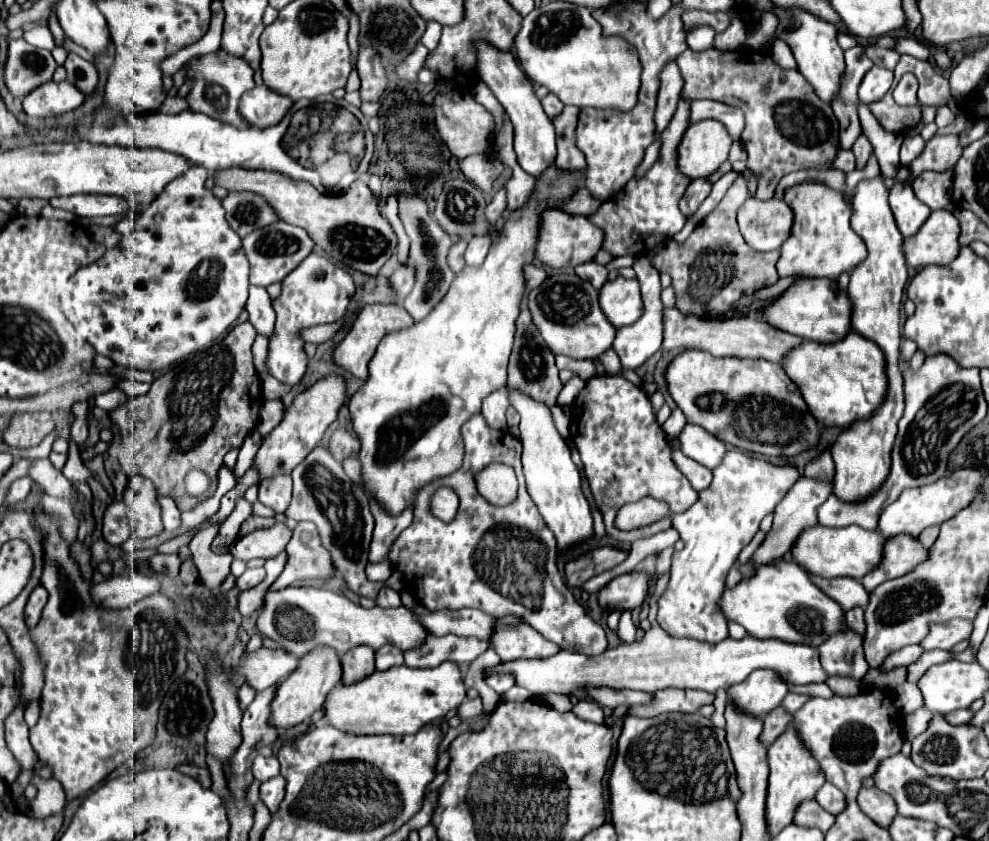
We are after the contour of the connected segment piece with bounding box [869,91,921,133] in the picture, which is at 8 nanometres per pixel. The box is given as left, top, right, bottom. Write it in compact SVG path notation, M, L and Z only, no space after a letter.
M891 91L881 101L871 103L869 109L875 111L877 121L887 131L893 131L893 133L903 133L903 131L915 127L919 123L919 117L921 117L919 107L897 107Z

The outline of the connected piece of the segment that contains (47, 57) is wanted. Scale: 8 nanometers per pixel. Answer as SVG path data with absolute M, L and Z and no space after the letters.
M23 39L11 41L5 61L5 85L13 97L23 99L33 89L49 83L57 63L47 49L37 49Z

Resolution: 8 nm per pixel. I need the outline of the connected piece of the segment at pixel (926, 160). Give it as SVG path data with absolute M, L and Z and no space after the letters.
M943 135L943 137L933 137L927 141L925 151L909 163L913 177L931 169L931 171L949 171L957 165L957 159L961 157L961 143L959 135Z

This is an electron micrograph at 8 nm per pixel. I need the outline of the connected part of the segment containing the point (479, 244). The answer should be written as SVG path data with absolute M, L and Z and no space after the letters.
M473 237L467 245L467 251L465 251L465 263L471 265L471 267L477 267L485 261L485 255L489 251L489 237Z

